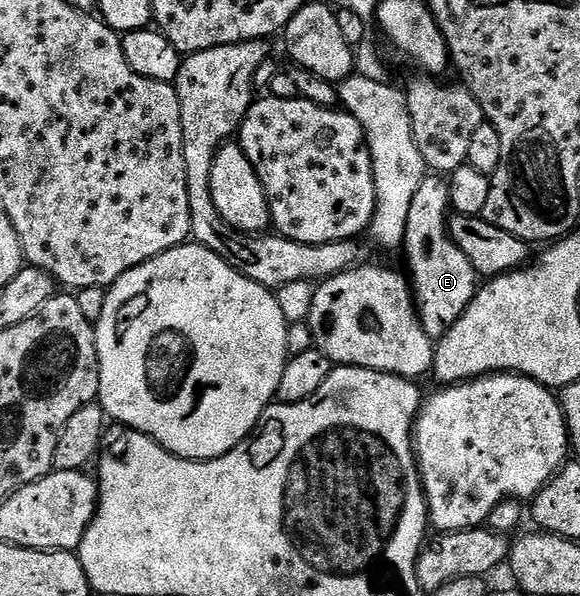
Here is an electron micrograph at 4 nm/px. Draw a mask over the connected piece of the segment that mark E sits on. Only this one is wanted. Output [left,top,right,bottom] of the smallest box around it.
[402,176,478,338]

